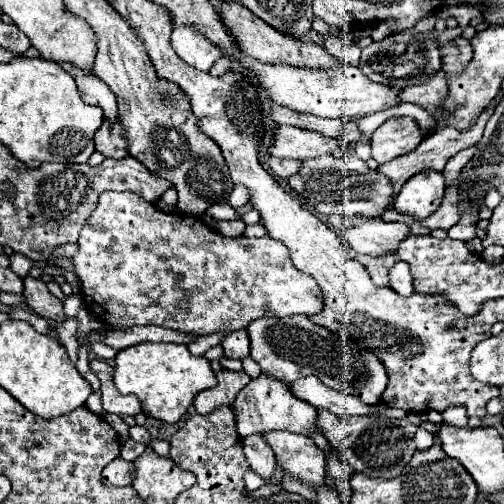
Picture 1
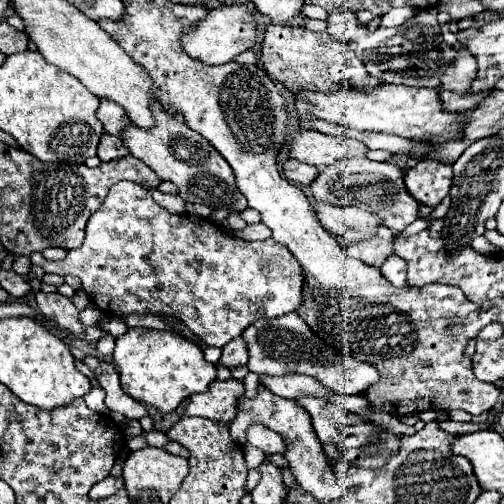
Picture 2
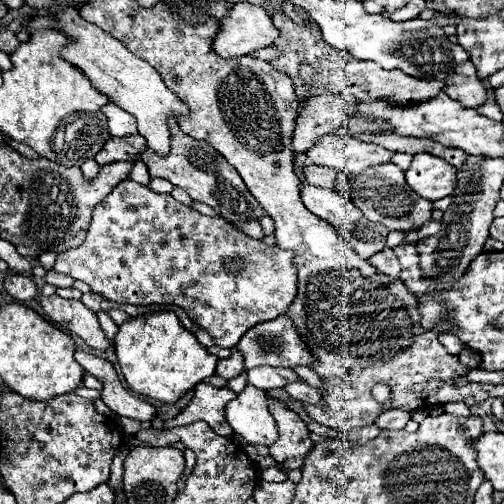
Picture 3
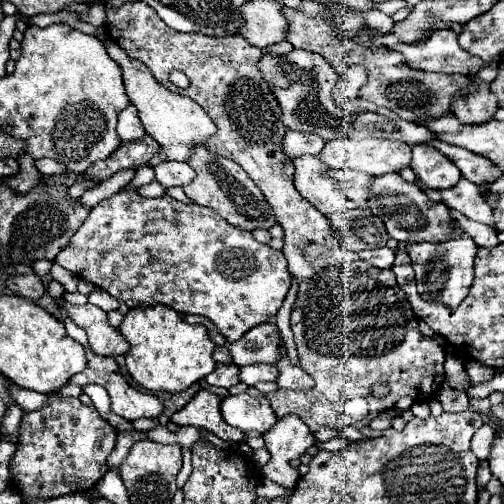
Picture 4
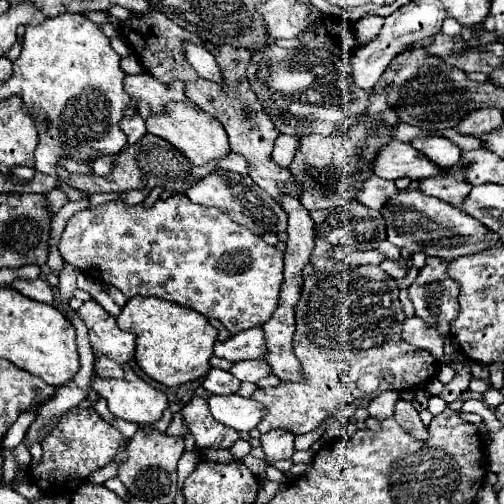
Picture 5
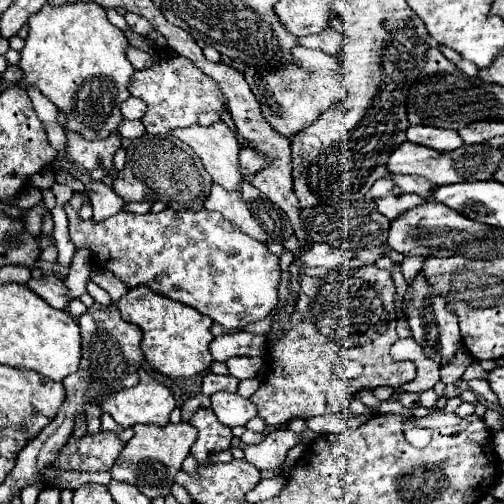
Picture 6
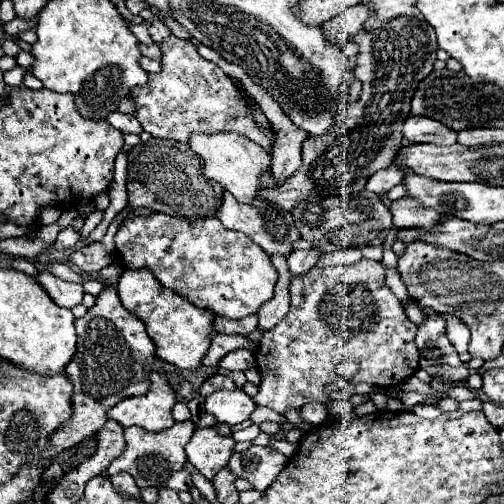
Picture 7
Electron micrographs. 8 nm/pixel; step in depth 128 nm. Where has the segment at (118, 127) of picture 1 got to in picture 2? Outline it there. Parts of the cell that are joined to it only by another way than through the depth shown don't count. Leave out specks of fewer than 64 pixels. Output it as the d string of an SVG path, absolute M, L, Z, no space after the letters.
M102 134L100 136L100 144L98 144L98 158L102 162L108 162L108 160L116 160L116 158L122 158L122 156L128 156L128 148L124 148L122 140L118 136L112 136L112 134Z

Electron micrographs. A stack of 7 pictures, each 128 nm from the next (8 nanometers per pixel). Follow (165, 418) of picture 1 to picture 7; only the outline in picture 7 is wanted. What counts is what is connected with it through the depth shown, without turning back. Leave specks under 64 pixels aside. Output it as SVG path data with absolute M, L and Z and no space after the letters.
M126 270L118 282L118 296L122 306L144 322L146 332L156 346L156 358L178 368L198 368L202 364L202 358L210 348L210 340L216 336L212 328L212 312L196 308L188 300L176 296L154 280L148 270Z

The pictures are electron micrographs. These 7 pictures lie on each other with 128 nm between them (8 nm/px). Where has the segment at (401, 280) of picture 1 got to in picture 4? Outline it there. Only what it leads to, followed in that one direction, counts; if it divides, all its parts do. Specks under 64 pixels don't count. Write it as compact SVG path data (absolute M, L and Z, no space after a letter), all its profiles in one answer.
M388 246L362 251L358 255L361 260L368 261L372 266L382 268L382 270L388 270L394 264L394 252Z

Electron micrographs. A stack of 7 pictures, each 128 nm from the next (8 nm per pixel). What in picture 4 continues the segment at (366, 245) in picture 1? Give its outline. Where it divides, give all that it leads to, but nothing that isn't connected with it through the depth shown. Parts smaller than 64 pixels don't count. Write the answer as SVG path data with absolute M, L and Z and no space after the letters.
M298 156L294 160L294 168L296 168L294 172L296 190L322 214L348 212L356 208L356 204L344 196L336 180L322 176L322 172L328 168L320 164L318 156Z

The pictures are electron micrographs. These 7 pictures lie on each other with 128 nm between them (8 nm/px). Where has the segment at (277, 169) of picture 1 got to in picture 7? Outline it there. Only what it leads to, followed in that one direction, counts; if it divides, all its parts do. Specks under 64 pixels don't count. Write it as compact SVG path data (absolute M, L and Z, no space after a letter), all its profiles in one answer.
M410 196L394 200L390 204L390 212L394 218L394 228L436 228L440 220L438 212L422 206Z

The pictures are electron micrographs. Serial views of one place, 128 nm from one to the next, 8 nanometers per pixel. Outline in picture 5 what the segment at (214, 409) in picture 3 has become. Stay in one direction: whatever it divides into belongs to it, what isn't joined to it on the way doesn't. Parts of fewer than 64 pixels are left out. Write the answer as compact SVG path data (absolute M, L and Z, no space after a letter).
M194 396L180 414L186 428L194 434L198 448L230 448L240 438L236 430L214 420L206 398Z

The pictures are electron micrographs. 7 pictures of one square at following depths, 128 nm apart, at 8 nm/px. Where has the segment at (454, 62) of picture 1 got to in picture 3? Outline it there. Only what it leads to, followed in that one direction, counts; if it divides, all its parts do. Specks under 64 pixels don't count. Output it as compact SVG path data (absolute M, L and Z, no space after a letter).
M470 60L466 64L458 64L448 74L448 78L444 80L444 92L448 92L450 98L458 100L466 108L476 108L488 96L484 82L476 78L476 68Z

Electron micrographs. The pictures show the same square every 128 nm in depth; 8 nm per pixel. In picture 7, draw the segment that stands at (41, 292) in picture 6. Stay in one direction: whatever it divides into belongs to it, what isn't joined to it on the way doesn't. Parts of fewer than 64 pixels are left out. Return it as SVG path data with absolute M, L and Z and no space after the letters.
M40 272L36 276L36 282L44 288L44 292L48 292L48 296L62 308L72 308L76 304L82 304L82 296L84 296L84 288L82 284L74 284L74 282L64 282L60 278L56 278L50 272Z

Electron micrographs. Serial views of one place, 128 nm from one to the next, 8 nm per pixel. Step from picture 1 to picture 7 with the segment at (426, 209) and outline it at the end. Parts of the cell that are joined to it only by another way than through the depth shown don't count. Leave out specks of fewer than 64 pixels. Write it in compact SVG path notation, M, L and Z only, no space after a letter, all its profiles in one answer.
M410 116L404 122L404 138L410 140L412 144L416 142L428 142L428 144L438 144L438 146L450 146L456 144L456 132L446 128L444 124L428 118L418 118Z

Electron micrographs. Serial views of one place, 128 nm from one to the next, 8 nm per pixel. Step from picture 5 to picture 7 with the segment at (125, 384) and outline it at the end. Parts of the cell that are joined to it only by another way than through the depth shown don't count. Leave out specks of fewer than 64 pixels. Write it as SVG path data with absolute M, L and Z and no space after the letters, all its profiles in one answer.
M150 372L150 388L142 396L130 396L108 410L108 418L116 420L124 428L142 426L148 432L160 432L174 424L172 406L176 394L158 372Z

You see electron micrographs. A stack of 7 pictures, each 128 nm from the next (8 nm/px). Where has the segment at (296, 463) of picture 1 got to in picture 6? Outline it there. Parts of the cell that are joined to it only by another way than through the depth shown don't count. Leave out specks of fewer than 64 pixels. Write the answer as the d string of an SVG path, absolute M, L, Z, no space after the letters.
M228 392L212 394L212 410L216 418L230 428L246 426L246 422L258 414L256 406L250 400L242 398L240 394L228 394Z

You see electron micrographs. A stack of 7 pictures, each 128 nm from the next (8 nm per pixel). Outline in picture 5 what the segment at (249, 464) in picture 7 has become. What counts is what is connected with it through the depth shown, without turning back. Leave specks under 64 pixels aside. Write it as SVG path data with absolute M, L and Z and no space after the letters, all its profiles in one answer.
M270 430L260 442L268 460L288 460L294 454L294 434L288 430Z

